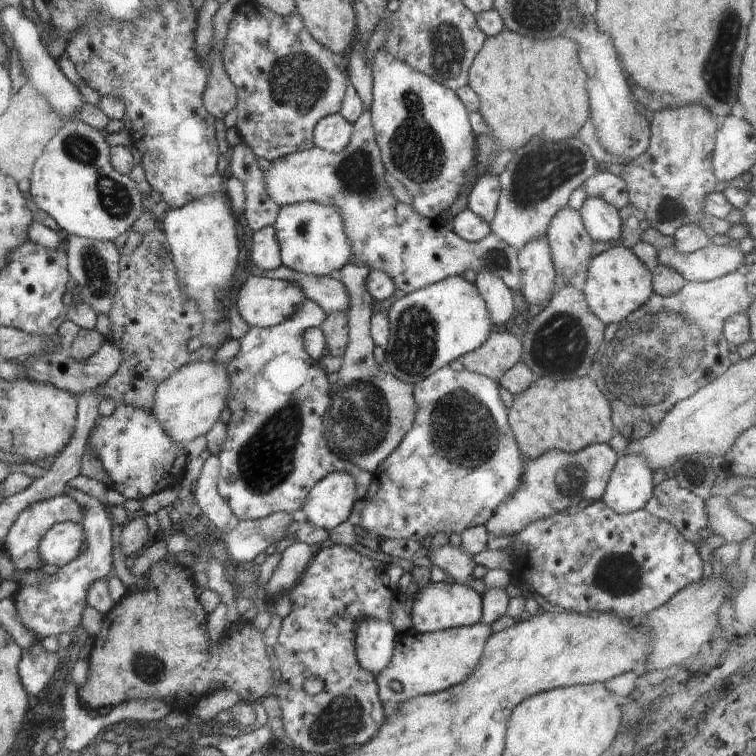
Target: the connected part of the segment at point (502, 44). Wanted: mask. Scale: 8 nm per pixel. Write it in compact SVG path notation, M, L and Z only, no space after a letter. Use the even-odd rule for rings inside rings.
M504 29L496 36L486 37L480 52L475 56L469 68L470 88L478 94L481 112L491 133L476 136L478 156L484 163L497 147L501 150L518 150L534 136L544 138L546 141L563 141L577 136L580 128L588 120L588 91L584 67L578 60L578 46L562 34L550 39L535 39L516 34Z

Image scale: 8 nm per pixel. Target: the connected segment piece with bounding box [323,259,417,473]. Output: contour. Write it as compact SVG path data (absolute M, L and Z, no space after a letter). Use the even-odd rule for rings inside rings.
M349 260L340 270L340 280L344 283L349 296L349 343L345 348L343 363L338 380L330 387L331 403L324 413L323 434L329 449L341 459L350 461L369 473L376 468L402 442L410 430L417 413L414 387L398 380L393 374L382 370L374 361L375 342L371 335L371 316L376 300L367 291L368 265Z

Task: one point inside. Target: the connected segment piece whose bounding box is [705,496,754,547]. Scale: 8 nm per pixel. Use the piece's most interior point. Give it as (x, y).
(722, 520)

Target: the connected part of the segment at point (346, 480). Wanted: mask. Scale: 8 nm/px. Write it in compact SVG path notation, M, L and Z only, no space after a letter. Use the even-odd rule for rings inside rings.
M349 472L330 473L310 489L303 510L307 522L329 532L348 520L357 499L357 486Z

